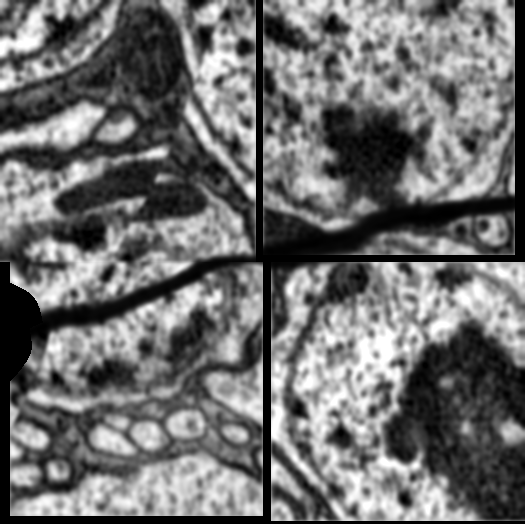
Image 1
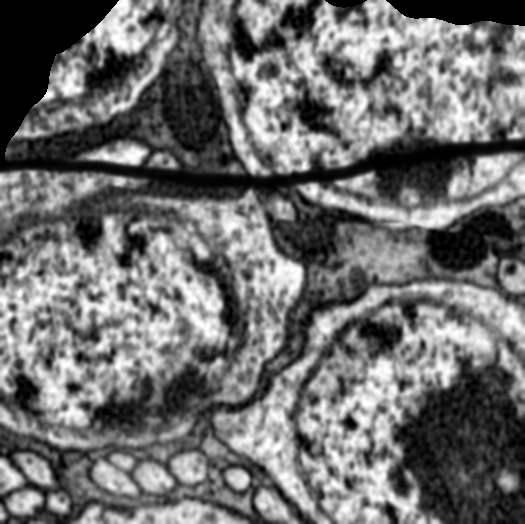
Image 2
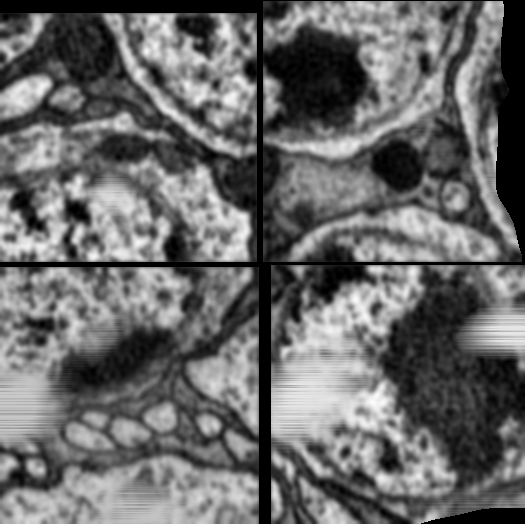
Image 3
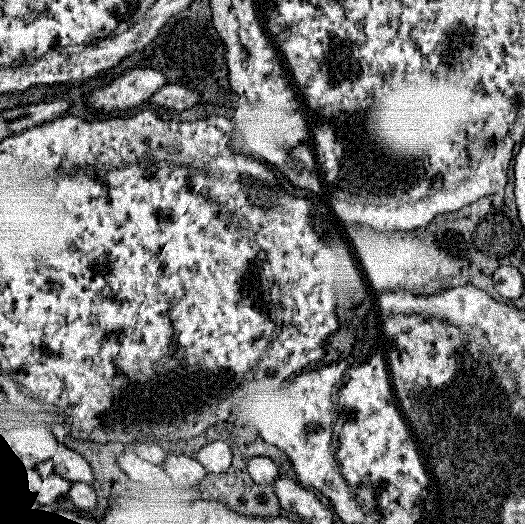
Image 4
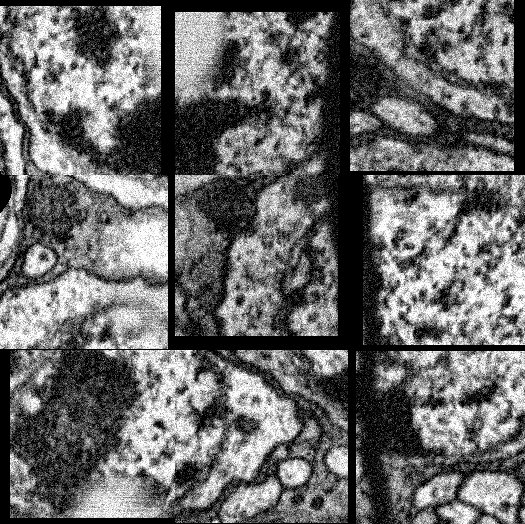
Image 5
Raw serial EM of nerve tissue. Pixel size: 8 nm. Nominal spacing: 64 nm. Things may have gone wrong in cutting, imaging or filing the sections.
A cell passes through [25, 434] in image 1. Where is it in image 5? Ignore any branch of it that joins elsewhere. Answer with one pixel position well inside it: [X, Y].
[440, 490]

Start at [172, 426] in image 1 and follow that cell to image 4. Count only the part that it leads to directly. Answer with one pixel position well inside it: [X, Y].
[215, 457]

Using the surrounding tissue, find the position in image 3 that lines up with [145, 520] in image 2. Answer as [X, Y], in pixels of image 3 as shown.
[117, 472]

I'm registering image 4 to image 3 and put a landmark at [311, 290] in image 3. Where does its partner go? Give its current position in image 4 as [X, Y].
[368, 345]

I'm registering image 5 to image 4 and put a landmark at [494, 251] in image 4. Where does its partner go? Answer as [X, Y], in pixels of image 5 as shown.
[50, 226]

